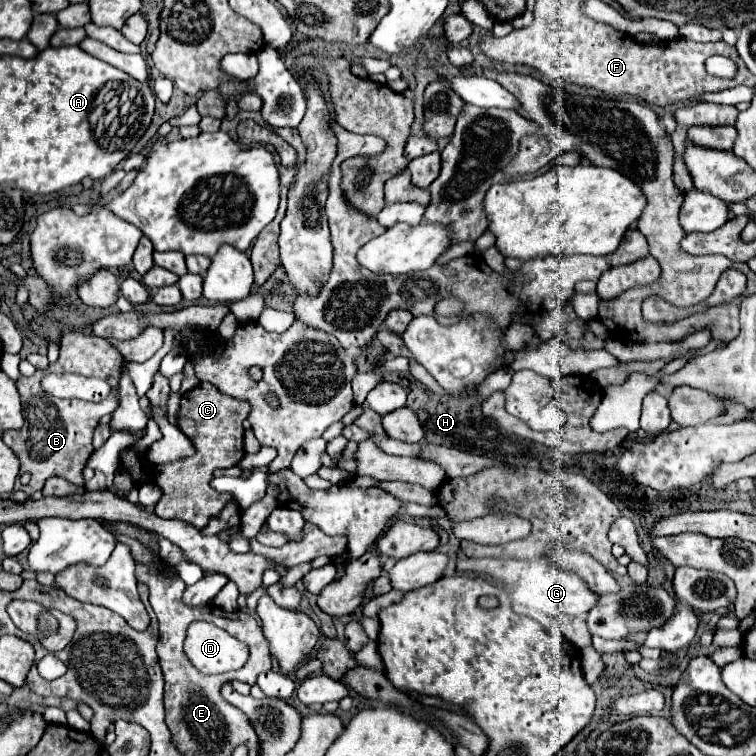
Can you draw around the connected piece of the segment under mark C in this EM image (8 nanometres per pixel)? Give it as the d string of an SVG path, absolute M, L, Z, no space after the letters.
M203 382L181 396L179 428L192 441L195 454L191 460L177 460L157 466L157 484L165 490L163 498L155 506L155 514L159 518L177 518L191 526L197 526L199 530L209 522L209 518L217 516L219 510L223 510L225 502L229 502L231 496L217 490L207 490L207 484L213 478L215 468L237 466L245 456L243 420L249 416L249 412L249 403L219 392L209 382Z

